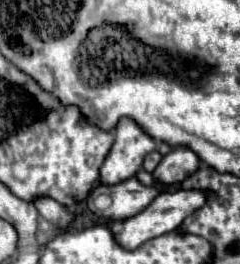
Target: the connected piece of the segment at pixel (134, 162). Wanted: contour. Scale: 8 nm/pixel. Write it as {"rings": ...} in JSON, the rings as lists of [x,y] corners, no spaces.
{"rings":[[[121,117],[115,127],[115,143],[101,167],[101,183],[113,185],[133,177],[147,153],[155,149],[155,139],[149,137],[131,117]]]}

